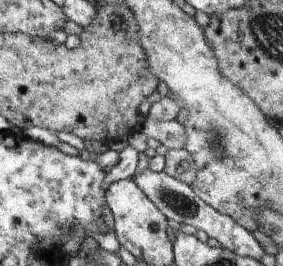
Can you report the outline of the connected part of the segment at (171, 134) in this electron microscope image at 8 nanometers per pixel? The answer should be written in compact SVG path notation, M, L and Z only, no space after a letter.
M147 117L140 130L143 131L149 138L154 137L165 145L168 150L179 150L184 148L187 143L187 133L183 123L178 120L170 120L157 122L150 117Z

